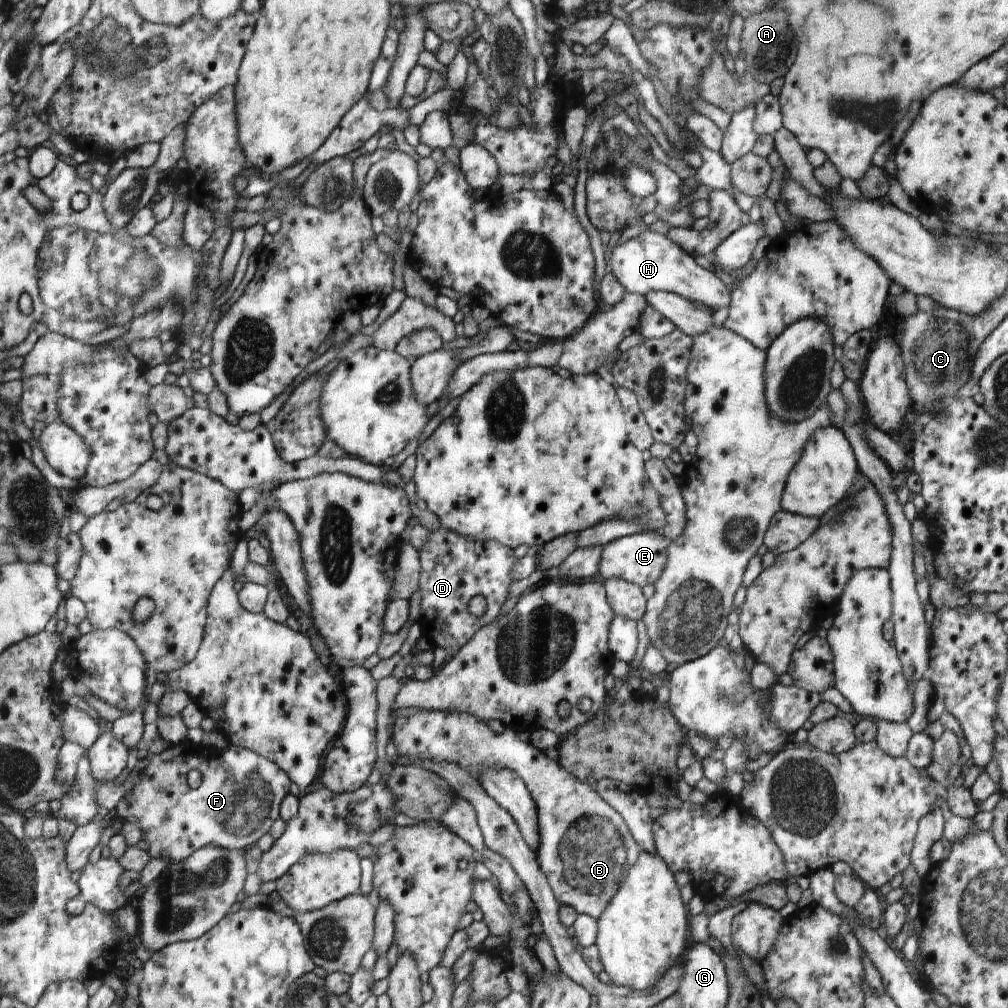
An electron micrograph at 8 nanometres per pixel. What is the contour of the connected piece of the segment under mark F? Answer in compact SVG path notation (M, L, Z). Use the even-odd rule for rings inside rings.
M186 739L182 745L170 745L164 752L146 757L150 762L143 770L144 776L140 784L134 786L132 792L122 798L122 802L118 802L112 814L118 814L127 823L137 823L142 830L142 841L148 844L147 852L150 857L164 856L169 863L184 861L204 846L243 850L256 845L278 818L278 806L282 798L286 798L290 788L291 778L278 764L255 751L231 744L229 748L216 749L216 746L211 745L195 745ZM193 769L202 774L202 784L194 789L187 782L187 775Z

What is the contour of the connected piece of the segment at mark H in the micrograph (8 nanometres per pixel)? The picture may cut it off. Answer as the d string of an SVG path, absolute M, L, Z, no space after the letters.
M643 229L640 238L628 239L624 244L617 244L613 248L610 256L610 264L612 274L625 288L625 292L636 293L642 296L650 291L674 293L687 298L693 303L702 303L704 308L708 308L712 312L730 306L731 294L722 280L712 270L698 265L690 253L682 250L678 244L674 243L666 235Z

